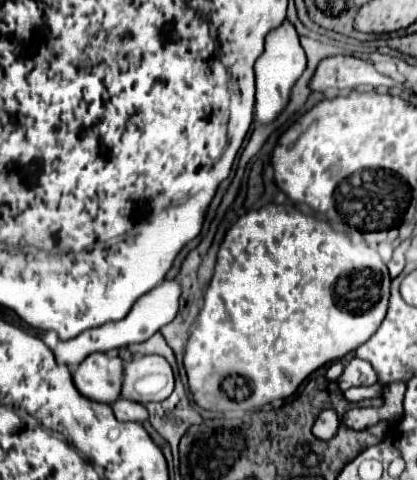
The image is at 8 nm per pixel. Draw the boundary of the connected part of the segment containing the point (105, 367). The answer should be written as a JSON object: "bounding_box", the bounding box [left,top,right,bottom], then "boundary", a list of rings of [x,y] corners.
{"bounding_box":[72,353,124,405],"boundary":[[[92,353],[74,369],[72,375],[78,391],[84,397],[92,401],[104,401],[108,405],[112,405],[114,399],[120,399],[120,387],[124,377],[120,357]]]}

